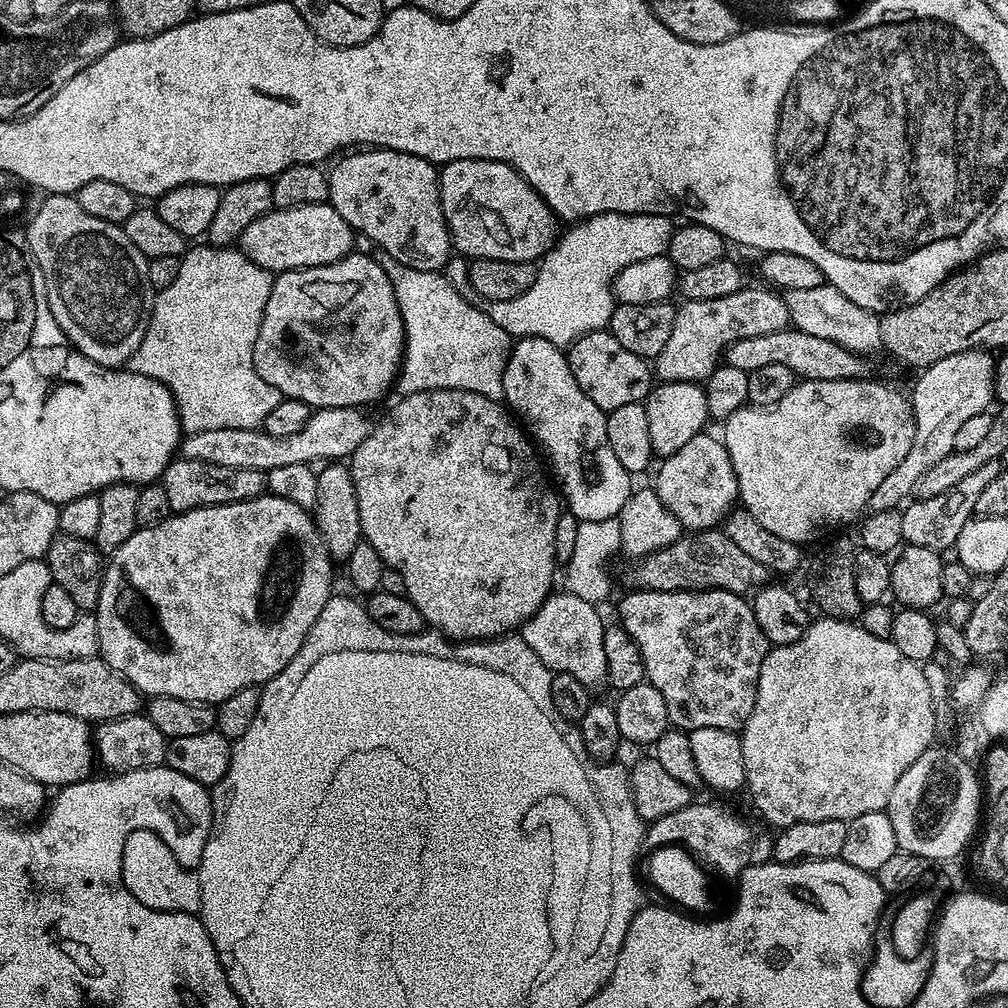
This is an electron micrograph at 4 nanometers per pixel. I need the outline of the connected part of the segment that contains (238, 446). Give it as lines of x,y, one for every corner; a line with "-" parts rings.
317,408
309,415
308,421
298,430
298,434
276,437
275,434
265,432
260,428
250,430
198,430
189,432
180,441
179,455
185,460
194,462
210,462
210,466
230,466
230,470
258,470
267,474
278,467
291,466
295,463
315,465
319,462
340,462
351,457
358,446
372,431
373,421
368,420
364,408

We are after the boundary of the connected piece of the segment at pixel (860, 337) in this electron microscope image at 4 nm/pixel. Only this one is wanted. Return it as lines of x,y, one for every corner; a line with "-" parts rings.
825,282
811,290
783,290
782,295
791,327
806,334
815,334
817,338
838,342
838,346
851,352
873,354
872,352
881,351
880,316
857,306
855,302
850,302
850,298
846,298
846,294
842,294
842,290
838,290
834,285

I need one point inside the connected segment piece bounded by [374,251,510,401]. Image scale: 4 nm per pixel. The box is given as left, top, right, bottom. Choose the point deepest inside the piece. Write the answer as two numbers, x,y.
448,343

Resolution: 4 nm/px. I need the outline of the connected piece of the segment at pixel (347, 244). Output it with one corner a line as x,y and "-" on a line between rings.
325,202
297,208
277,208
268,212
242,230
238,247
248,255
250,262
262,266
268,272
279,274
338,262
353,251
352,239
354,233
346,218
342,218
338,210

